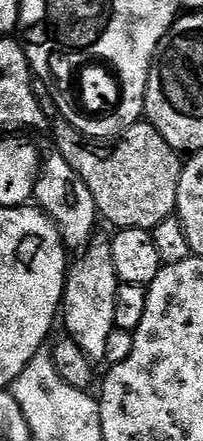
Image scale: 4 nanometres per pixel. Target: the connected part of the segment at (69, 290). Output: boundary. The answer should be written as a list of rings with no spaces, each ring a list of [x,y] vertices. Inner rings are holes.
[[[94,242],[80,257],[82,259],[67,271],[63,319],[65,315],[68,338],[77,342],[90,361],[101,361],[107,353],[107,337],[111,337],[115,329],[115,297],[119,282],[117,270],[108,242]]]

